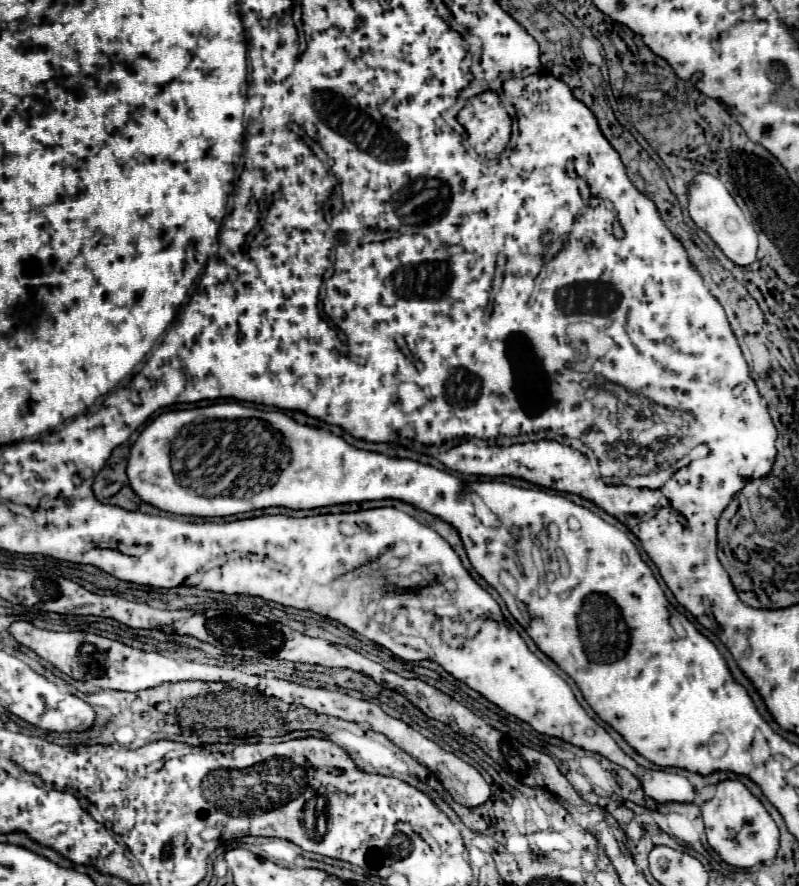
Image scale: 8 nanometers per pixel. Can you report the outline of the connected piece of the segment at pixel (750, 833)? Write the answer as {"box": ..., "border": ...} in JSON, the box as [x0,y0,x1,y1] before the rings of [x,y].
{"box":[702,779,780,869],"border":[[[726,779],[726,781],[720,781],[716,785],[716,795],[706,801],[702,805],[702,817],[704,817],[704,825],[706,825],[706,835],[708,835],[708,843],[710,847],[730,865],[734,867],[742,867],[742,869],[750,869],[758,863],[764,863],[764,861],[772,861],[778,853],[778,847],[780,847],[780,833],[778,833],[778,827],[774,823],[774,819],[770,817],[770,813],[764,809],[764,805],[760,803],[758,797],[754,797],[748,787],[744,783],[740,783],[738,779]]]}

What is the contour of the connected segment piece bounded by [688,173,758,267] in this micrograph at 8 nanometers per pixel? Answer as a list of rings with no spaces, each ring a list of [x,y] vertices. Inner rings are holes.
[[[698,173],[694,177],[694,181],[690,183],[688,203],[690,203],[690,217],[694,219],[694,223],[712,237],[712,241],[724,251],[724,255],[730,261],[734,261],[736,265],[742,265],[742,267],[754,263],[758,239],[756,239],[756,231],[752,227],[752,221],[736,205],[736,201],[728,193],[726,185],[718,177],[708,175],[708,173]]]

